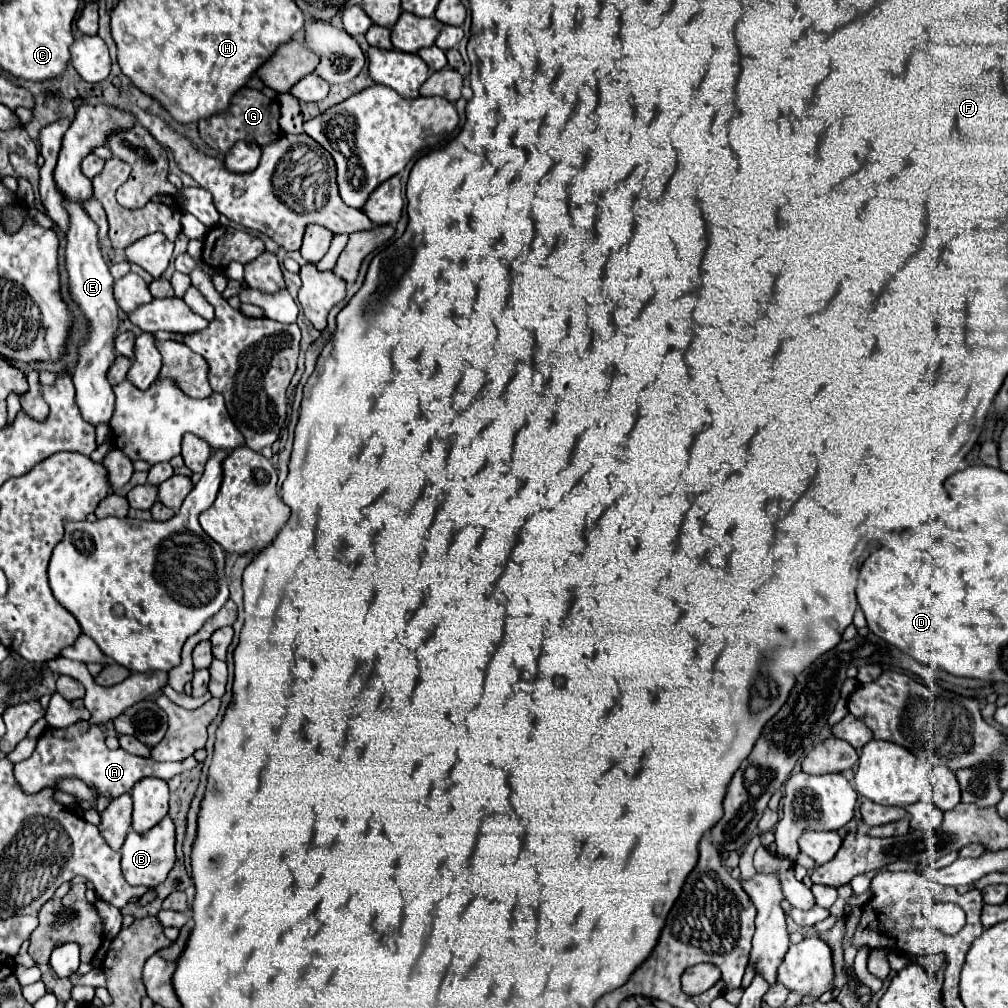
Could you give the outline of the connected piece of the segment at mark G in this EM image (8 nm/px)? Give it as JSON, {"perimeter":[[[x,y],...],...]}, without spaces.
{"perimeter":[[[243,88],[243,92],[237,92],[237,96],[233,96],[233,108],[229,108],[229,112],[221,112],[217,116],[211,116],[209,120],[199,122],[199,136],[209,148],[221,154],[229,152],[237,140],[243,140],[249,144],[255,142],[257,146],[267,146],[271,142],[277,142],[283,136],[283,130],[279,126],[279,116],[281,116],[279,100],[267,98],[259,90]]]}

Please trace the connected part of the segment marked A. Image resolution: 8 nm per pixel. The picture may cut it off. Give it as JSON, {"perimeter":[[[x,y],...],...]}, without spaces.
{"perimeter":[[[81,720],[67,728],[47,728],[39,736],[33,754],[27,760],[21,760],[15,764],[15,778],[25,792],[33,794],[45,786],[55,786],[57,778],[77,776],[77,778],[85,780],[89,786],[95,784],[99,794],[109,794],[111,798],[117,798],[117,796],[129,792],[131,786],[145,776],[169,780],[175,774],[181,774],[181,772],[193,768],[195,764],[197,764],[197,760],[193,756],[179,760],[179,762],[157,762],[153,758],[133,756],[121,748],[109,750],[105,746],[103,730],[99,726],[89,724],[87,720]]]}

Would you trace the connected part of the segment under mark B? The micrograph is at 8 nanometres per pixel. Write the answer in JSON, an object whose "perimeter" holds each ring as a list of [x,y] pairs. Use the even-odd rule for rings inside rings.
{"perimeter":[[[169,816],[145,834],[137,834],[137,832],[127,834],[127,840],[121,848],[121,872],[131,886],[155,888],[167,878],[169,870],[173,868],[173,862],[175,862],[175,826]]]}

